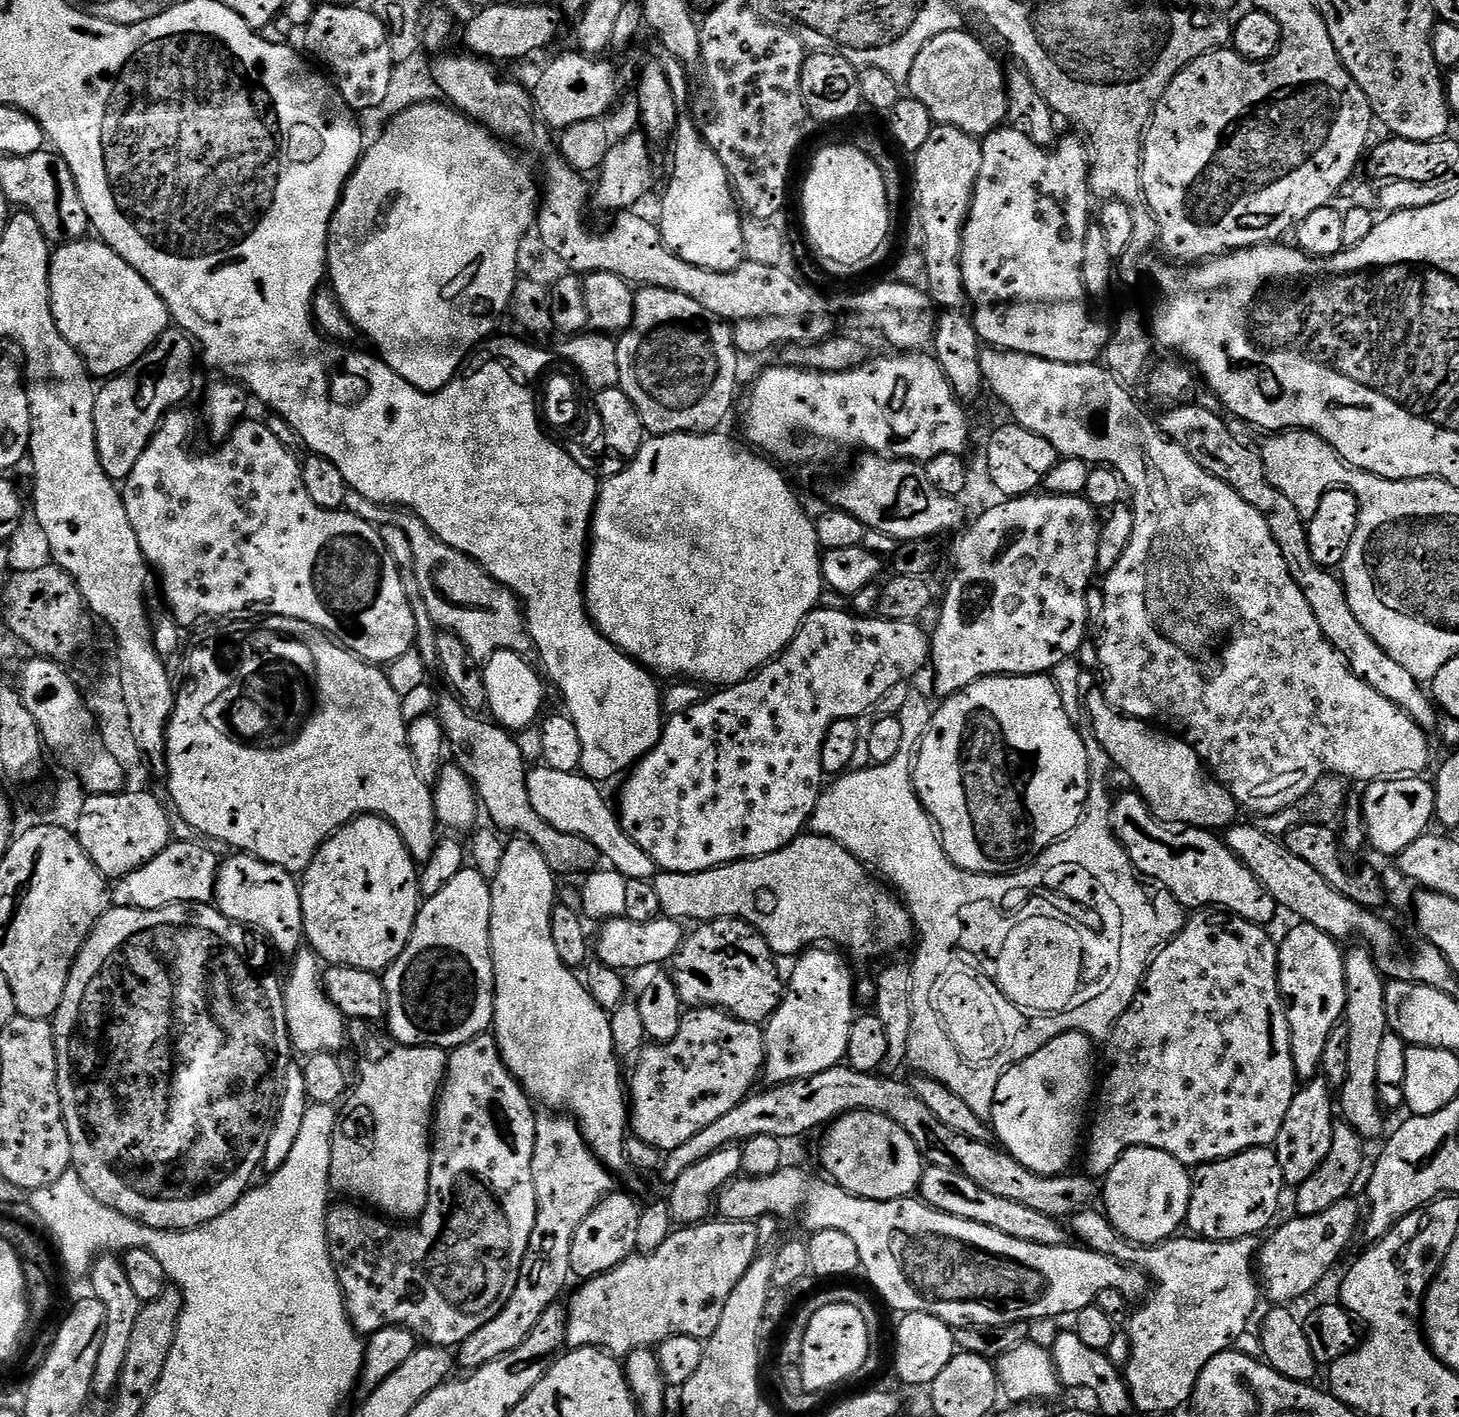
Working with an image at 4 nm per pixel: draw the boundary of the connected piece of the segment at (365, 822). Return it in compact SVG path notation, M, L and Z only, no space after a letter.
M358 816L346 826L342 826L316 852L312 864L302 873L300 885L300 901L302 902L302 918L304 919L304 939L307 947L315 952L325 965L342 968L357 968L367 972L383 973L406 950L406 942L410 942L410 934L416 925L416 916L420 912L422 897L420 895L420 874L417 861L412 859L410 850L404 844L399 830L382 816Z

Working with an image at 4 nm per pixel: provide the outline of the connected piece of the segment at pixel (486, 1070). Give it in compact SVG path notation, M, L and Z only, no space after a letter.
M481 1034L481 1035L478 1035L478 1036L475 1036L475 1037L474 1037L474 1038L470 1038L470 1042L466 1042L466 1043L465 1043L465 1044L463 1044L463 1045L462 1045L462 1046L458 1046L458 1047L457 1047L457 1048L453 1048L453 1049L451 1049L451 1051L449 1051L449 1052L448 1052L448 1072L447 1072L447 1074L445 1074L445 1076L444 1076L444 1087L443 1087L443 1089L442 1089L442 1091L441 1091L441 1093L440 1093L440 1095L439 1095L439 1097L438 1097L438 1103L437 1103L437 1105L436 1105L436 1107L435 1107L435 1109L434 1109L434 1123L433 1123L433 1125L432 1125L432 1165L431 1165L431 1166L430 1166L430 1182L429 1182L429 1183L428 1183L428 1201L427 1201L427 1202L426 1202L426 1206L425 1206L425 1207L424 1207L424 1213L423 1213L423 1214L421 1214L421 1215L420 1215L420 1216L419 1216L419 1217L418 1217L418 1219L417 1219L417 1220L416 1220L416 1221L415 1221L415 1224L414 1224L414 1226L397 1226L397 1225L396 1225L396 1224L395 1224L395 1223L392 1223L392 1222L389 1222L389 1221L388 1221L388 1220L387 1220L387 1219L384 1219L384 1218L381 1218L381 1217L380 1217L380 1216L379 1216L379 1215L376 1215L376 1214L373 1214L373 1213L372 1213L372 1212L371 1212L371 1211L368 1211L368 1210L365 1210L365 1209L364 1209L364 1208L363 1208L363 1207L360 1207L360 1206L357 1206L357 1205L356 1205L356 1204L355 1204L355 1203L352 1203L352 1202L340 1202L340 1203L344 1203L344 1204L340 1204L340 1205L338 1205L338 1206L337 1206L337 1208L336 1208L336 1205L335 1205L335 1206L332 1206L332 1207L329 1207L329 1209L328 1209L328 1249L329 1249L329 1250L330 1250L330 1254L331 1254L331 1255L332 1255L332 1265L333 1265L333 1266L334 1266L334 1270L335 1270L335 1271L336 1271L336 1277L337 1277L337 1278L338 1278L338 1282L339 1282L339 1283L340 1283L340 1288L341 1288L341 1289L342 1289L342 1291L344 1291L344 1305L345 1305L345 1306L346 1306L346 1310L347 1310L347 1311L348 1311L348 1321L349 1321L349 1322L350 1322L350 1323L351 1323L351 1324L352 1324L352 1326L353 1326L353 1328L355 1328L355 1329L356 1329L356 1331L357 1331L357 1332L359 1332L359 1333L361 1333L361 1334L371 1334L371 1333L373 1333L373 1332L377 1332L377 1331L378 1331L378 1330L382 1330L382 1329L383 1329L383 1328L391 1328L391 1327L393 1327L393 1326L395 1326L395 1327L398 1327L398 1328L405 1328L405 1329L406 1329L406 1330L410 1330L410 1331L411 1331L411 1332L412 1332L412 1333L413 1333L413 1334L414 1334L414 1335L415 1335L415 1336L416 1336L416 1339L417 1339L417 1341L420 1341L420 1342L423 1342L423 1343L424 1343L424 1344L425 1344L425 1345L428 1345L428 1346L431 1346L431 1347L434 1347L434 1348L450 1348L450 1349L455 1349L455 1348L456 1348L456 1347L457 1347L457 1346L459 1346L459 1345L461 1345L461 1344L463 1344L463 1343L464 1343L464 1340L465 1340L465 1339L466 1339L466 1338L470 1338L470 1334L474 1334L474 1333L475 1333L475 1332L477 1332L477 1331L478 1331L478 1330L482 1330L482 1326L486 1326L486 1322L490 1322L490 1318L494 1318L494 1317L495 1317L495 1316L496 1316L496 1315L498 1315L498 1314L499 1314L499 1313L500 1313L500 1312L501 1312L501 1311L502 1311L502 1309L504 1309L504 1307L505 1307L505 1306L507 1306L507 1305L508 1305L508 1303L509 1303L509 1302L510 1302L510 1294L514 1294L514 1286L518 1286L518 1274L519 1274L519 1273L520 1273L520 1271L521 1271L521 1270L522 1270L522 1262L523 1262L523 1261L524 1261L524 1259L525 1259L525 1258L526 1258L526 1250L527 1250L527 1249L528 1249L528 1247L529 1247L529 1246L530 1246L530 1234L531 1234L531 1233L532 1233L532 1231L533 1231L533 1230L534 1230L534 1222L535 1222L535 1221L536 1221L536 1195L535 1195L535 1194L534 1194L534 1178L533 1178L533 1177L532 1177L532 1163L533 1163L533 1162L534 1162L534 1142L535 1142L535 1141L536 1141L536 1116L535 1116L535 1115L534 1115L534 1111L533 1111L533 1112L532 1112L532 1108L533 1108L533 1109L534 1109L534 1104L533 1104L533 1101L532 1101L532 1100L531 1100L531 1099L530 1099L530 1097L529 1097L529 1095L528 1095L528 1093L527 1093L527 1092L525 1092L525 1091L524 1091L524 1089L523 1089L523 1088L521 1088L521 1087L520 1087L520 1084L519 1084L519 1082L517 1082L517 1080L516 1080L516 1079L514 1079L514 1078L513 1078L513 1077L512 1077L512 1074L511 1074L511 1072L509 1072L509 1071L508 1071L508 1068L507 1068L507 1067L506 1067L506 1065L504 1065L504 1059L502 1059L502 1057L501 1057L501 1056L500 1056L500 1047L499 1047L499 1046L498 1046L498 1042L497 1042L497 1041L496 1041L496 1037L495 1037L495 1035L492 1035L492 1034Z

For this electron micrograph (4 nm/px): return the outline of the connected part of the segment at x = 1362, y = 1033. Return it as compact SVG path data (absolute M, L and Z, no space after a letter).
M1363 946L1347 949L1344 952L1344 973L1346 974L1346 1006L1344 1007L1343 1023L1348 1024L1348 1061L1344 1064L1344 1085L1338 1088L1338 1108L1344 1111L1342 1120L1356 1129L1360 1137L1371 1142L1384 1128L1384 1116L1380 1095L1378 1094L1378 1053L1382 1046L1382 1038L1388 1033L1386 1018L1386 983L1385 977L1376 964L1372 953Z

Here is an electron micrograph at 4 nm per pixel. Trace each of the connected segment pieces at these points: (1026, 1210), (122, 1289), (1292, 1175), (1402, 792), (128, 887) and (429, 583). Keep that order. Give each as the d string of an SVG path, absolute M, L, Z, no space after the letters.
M925 1167L920 1179L918 1196L924 1203L937 1208L939 1212L985 1224L1019 1240L1042 1246L1058 1246L1064 1244L1066 1240L1065 1225L1061 1221L1054 1219L1053 1216L1038 1214L1038 1210L1030 1210L1030 1206L1018 1206L1018 1202L1010 1202L1010 1198L998 1198L998 1194L990 1194L990 1190L982 1190L978 1182L970 1182L970 1178L966 1178L966 1174L958 1174L958 1170Z
M116 1254L99 1256L90 1273L92 1280L91 1295L106 1310L106 1330L102 1334L102 1350L98 1350L98 1363L94 1366L92 1379L92 1396L111 1397L120 1387L122 1368L126 1366L126 1353L130 1347L130 1337L138 1319L142 1302L138 1294L134 1294L134 1286L130 1286L130 1278L124 1269L123 1259Z
M1323 1078L1307 1081L1303 1086L1297 1087L1274 1145L1278 1166L1282 1166L1282 1178L1289 1189L1298 1189L1300 1184L1314 1175L1322 1166L1322 1162L1325 1162L1336 1124L1332 1108L1334 1112L1334 1092L1333 1089L1332 1092L1328 1089Z
M1419 775L1403 778L1374 780L1367 785L1362 799L1364 825L1368 831L1368 844L1376 847L1384 856L1395 858L1410 842L1429 831L1436 811L1434 810L1434 790L1429 781Z
M177 839L168 844L162 854L150 858L146 866L138 866L130 874L111 885L112 903L118 908L158 910L171 904L211 905L216 895L216 875L220 872L221 861L208 848L191 844L188 840Z
M404 514L398 523L410 538L410 550L414 550L414 566L422 586L419 599L430 610L430 618L437 629L456 634L479 662L487 661L499 648L521 654L529 651L530 637L522 605L510 589L493 578L474 558L443 544L417 516Z

